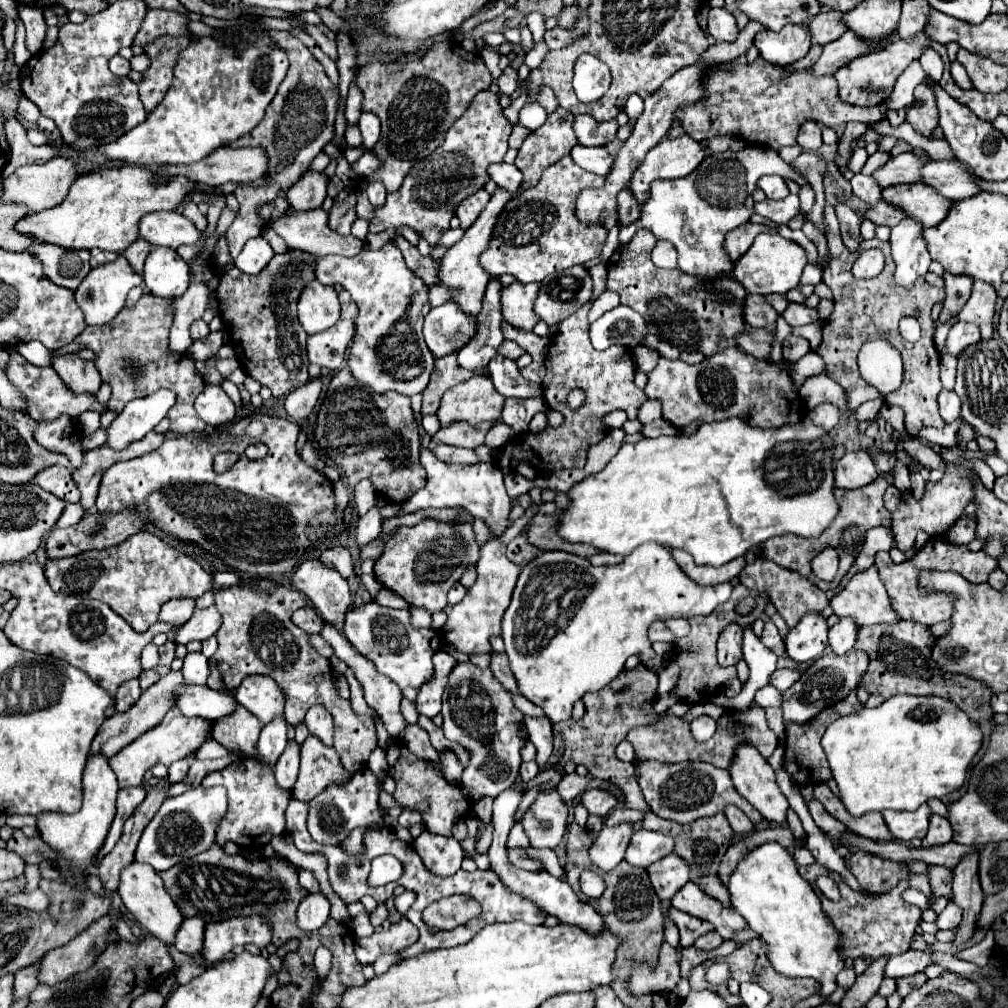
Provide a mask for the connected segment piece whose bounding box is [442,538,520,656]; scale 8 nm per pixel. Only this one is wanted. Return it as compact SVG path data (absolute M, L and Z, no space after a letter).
M492 538L480 548L480 560L476 564L478 578L472 588L468 588L468 594L460 604L446 606L444 612L448 614L448 620L442 628L444 640L454 646L458 652L474 656L474 654L488 654L492 652L490 638L500 636L502 632L502 614L506 612L506 606L510 604L510 594L514 590L514 582L520 574L520 566L510 562L506 558L506 546Z

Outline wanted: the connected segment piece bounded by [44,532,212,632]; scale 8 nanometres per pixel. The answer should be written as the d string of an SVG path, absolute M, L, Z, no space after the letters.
M138 532L126 542L106 550L88 550L78 556L48 560L44 574L54 592L100 600L120 614L136 632L144 632L158 620L158 610L164 602L176 596L198 598L212 588L212 578L198 562L150 532Z

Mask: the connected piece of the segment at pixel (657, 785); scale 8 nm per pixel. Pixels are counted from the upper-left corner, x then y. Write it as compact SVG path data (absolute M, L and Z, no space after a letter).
M644 760L638 762L634 768L636 782L654 814L660 818L678 822L678 824L690 824L698 818L704 816L714 816L722 812L728 804L738 806L750 820L752 824L764 822L762 814L754 810L734 788L728 770L716 768L706 762L680 762L680 764L666 764L666 762L656 762L656 760Z

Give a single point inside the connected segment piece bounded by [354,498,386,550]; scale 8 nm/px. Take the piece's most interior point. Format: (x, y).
(369, 526)

